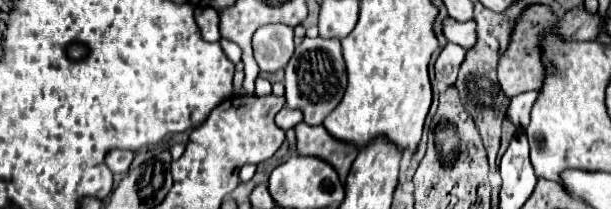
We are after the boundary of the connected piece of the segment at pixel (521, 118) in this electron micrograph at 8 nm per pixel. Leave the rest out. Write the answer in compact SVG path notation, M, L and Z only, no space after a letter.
M533 90L533 92L523 92L523 94L517 94L509 108L507 108L507 116L509 120L517 126L517 128L527 128L529 124L529 114L531 114L531 108L535 104L535 100L539 98L539 90Z

